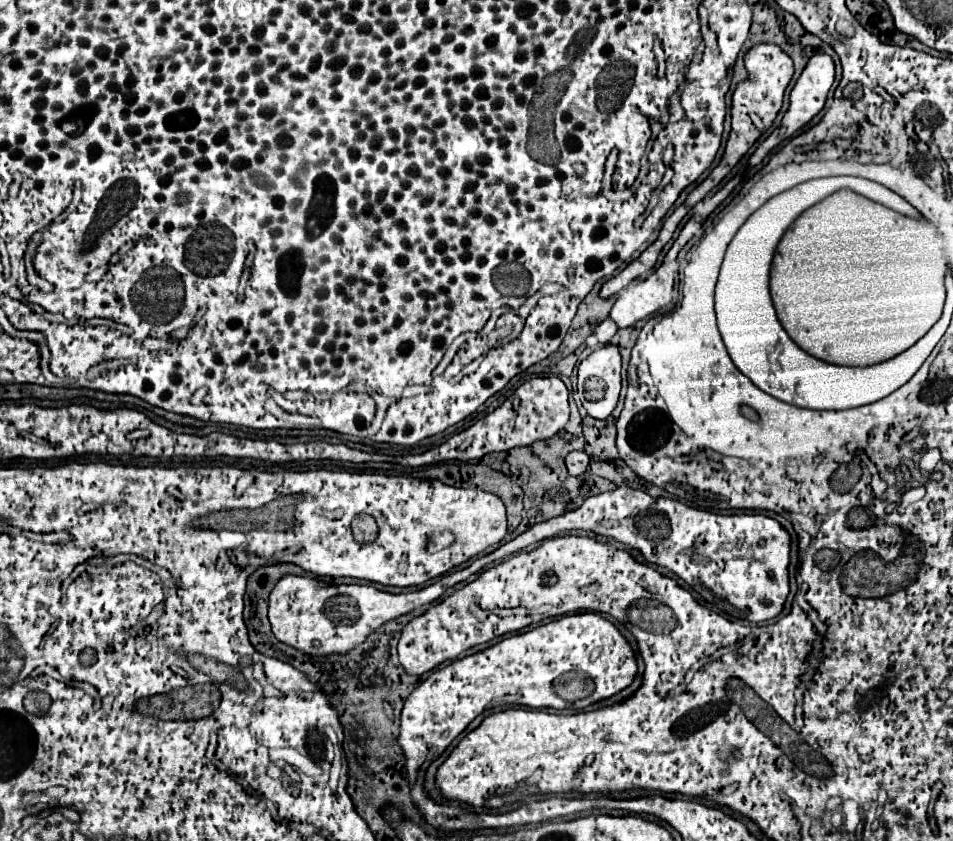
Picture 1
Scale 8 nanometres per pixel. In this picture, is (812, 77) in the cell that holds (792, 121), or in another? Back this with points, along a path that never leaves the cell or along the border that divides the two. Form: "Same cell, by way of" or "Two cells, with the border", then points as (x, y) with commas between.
Same cell, by way of (815, 87)

